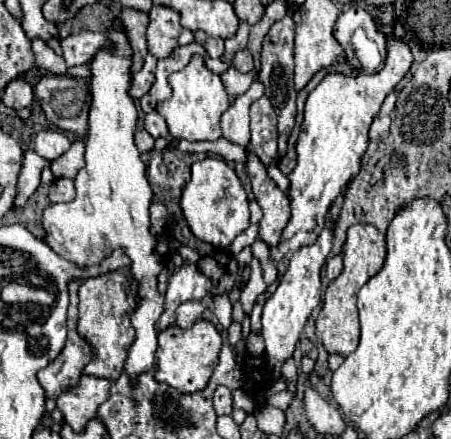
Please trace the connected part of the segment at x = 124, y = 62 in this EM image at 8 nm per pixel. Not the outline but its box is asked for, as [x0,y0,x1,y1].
[43,30,165,382]

